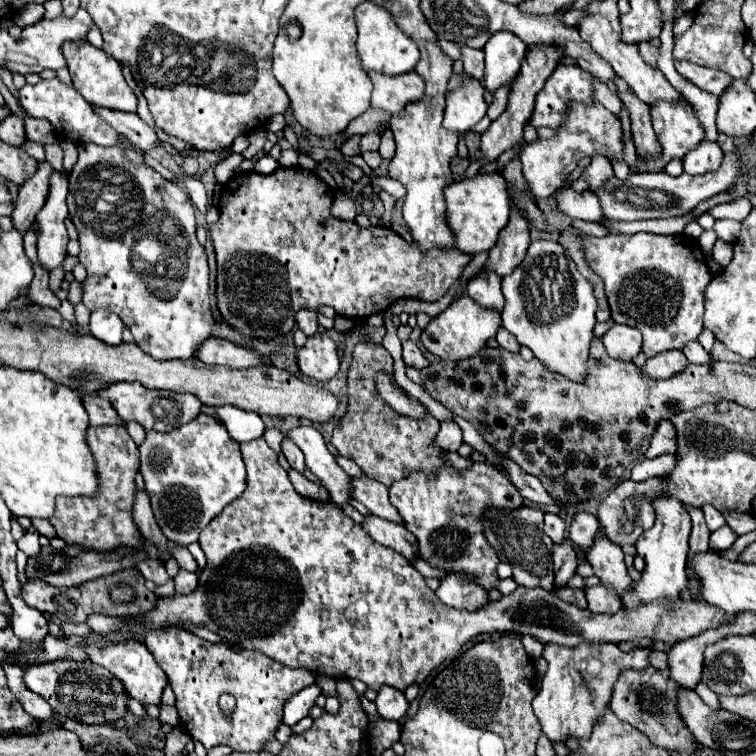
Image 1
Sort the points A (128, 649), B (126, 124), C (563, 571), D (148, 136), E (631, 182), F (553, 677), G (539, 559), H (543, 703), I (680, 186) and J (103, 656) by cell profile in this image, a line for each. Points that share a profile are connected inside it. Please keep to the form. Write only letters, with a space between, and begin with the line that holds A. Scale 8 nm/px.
A J
B D
C
E I
F H
G

